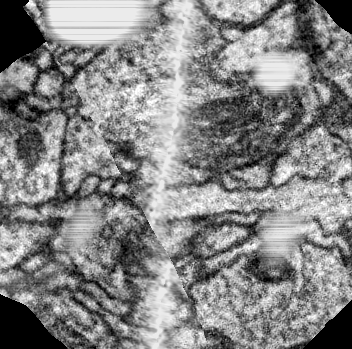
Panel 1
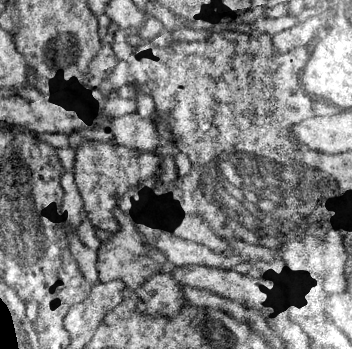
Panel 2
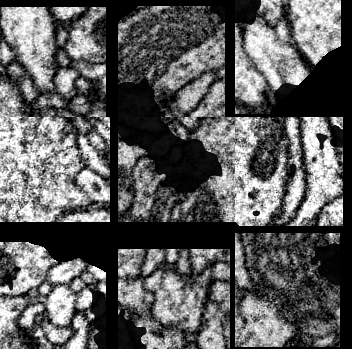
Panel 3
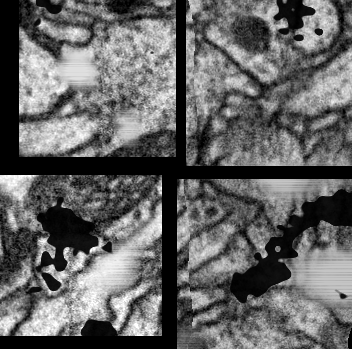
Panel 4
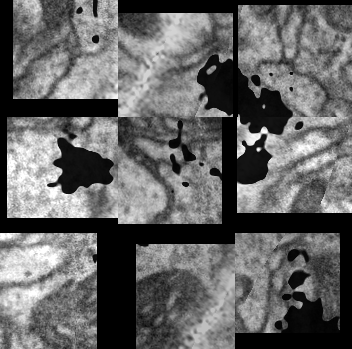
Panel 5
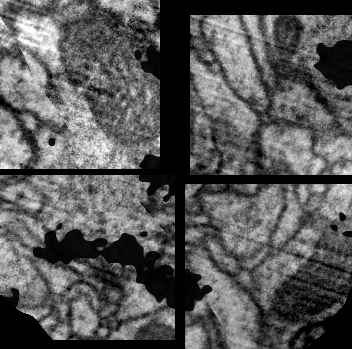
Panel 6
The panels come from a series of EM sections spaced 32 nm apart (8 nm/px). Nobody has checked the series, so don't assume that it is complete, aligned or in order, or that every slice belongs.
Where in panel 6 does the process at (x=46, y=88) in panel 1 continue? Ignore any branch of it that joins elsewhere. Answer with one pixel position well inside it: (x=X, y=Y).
(x=84, y=320)

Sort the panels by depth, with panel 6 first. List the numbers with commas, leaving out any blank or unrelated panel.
6, 3, 2, 5, 4, 1

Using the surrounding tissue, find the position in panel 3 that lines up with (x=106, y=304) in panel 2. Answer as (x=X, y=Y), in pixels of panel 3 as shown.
(x=125, y=298)

